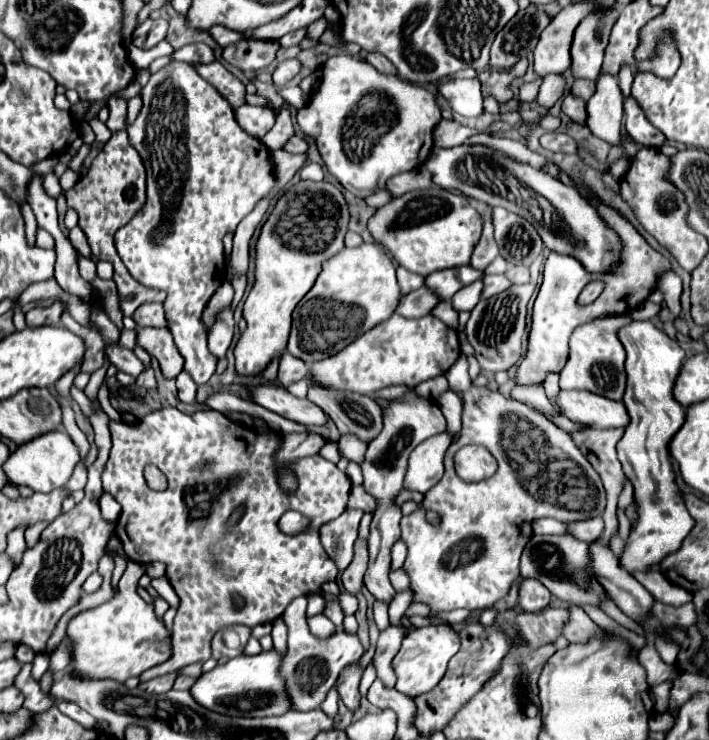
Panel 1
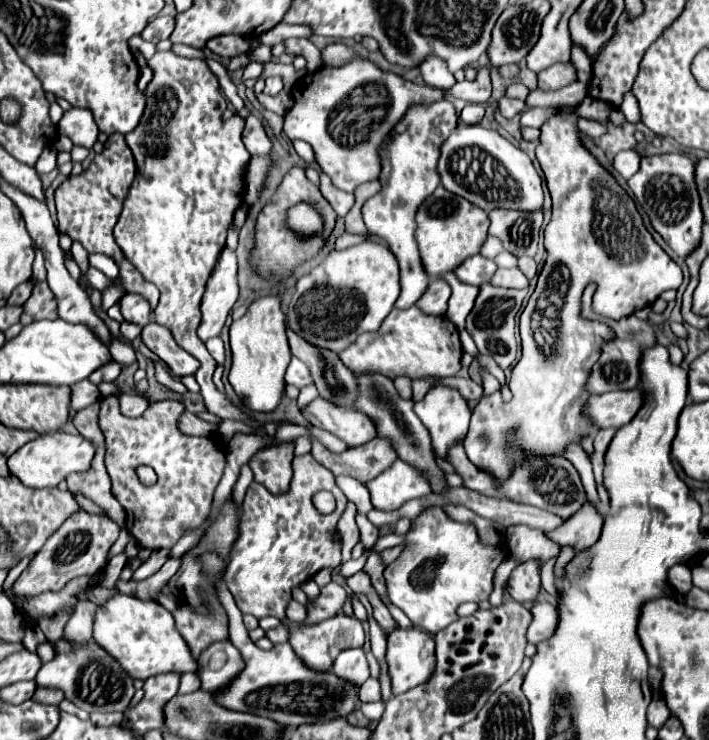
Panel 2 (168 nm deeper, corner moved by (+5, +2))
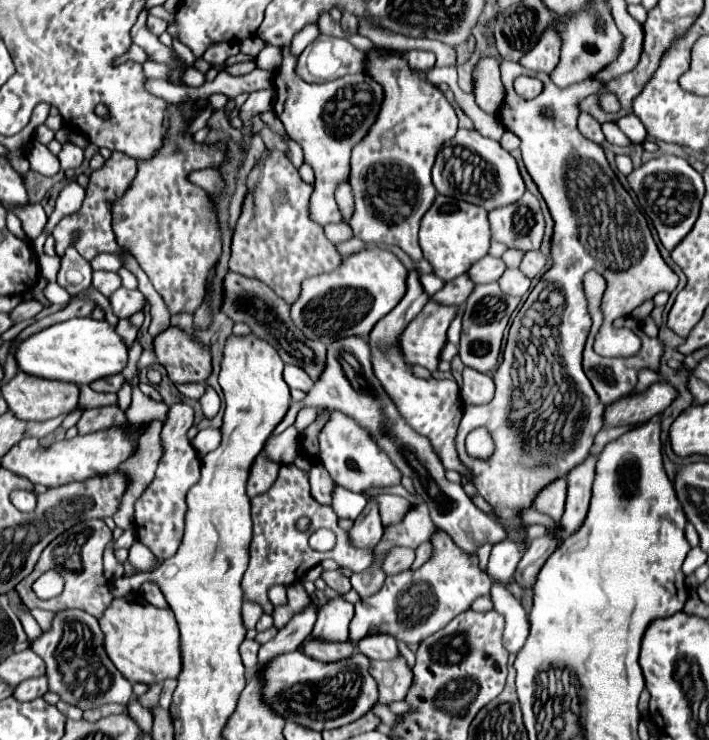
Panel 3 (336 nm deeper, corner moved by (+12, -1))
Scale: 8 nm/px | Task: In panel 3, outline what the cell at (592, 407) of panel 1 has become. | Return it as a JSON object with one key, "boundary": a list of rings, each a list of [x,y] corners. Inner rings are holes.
{"boundary":[[[658,381],[652,383],[644,393],[640,395],[626,395],[612,403],[606,413],[604,413],[604,425],[614,427],[614,425],[634,425],[634,423],[644,423],[660,413],[678,397],[678,391],[666,383]]]}

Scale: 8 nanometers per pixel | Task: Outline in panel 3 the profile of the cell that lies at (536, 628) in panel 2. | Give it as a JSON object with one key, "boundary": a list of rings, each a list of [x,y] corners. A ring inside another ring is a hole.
{"boundary":[[[492,581],[492,601],[494,609],[504,615],[506,619],[506,633],[504,633],[504,647],[508,653],[518,653],[528,637],[528,615],[522,609],[520,601],[512,597],[504,583]]]}

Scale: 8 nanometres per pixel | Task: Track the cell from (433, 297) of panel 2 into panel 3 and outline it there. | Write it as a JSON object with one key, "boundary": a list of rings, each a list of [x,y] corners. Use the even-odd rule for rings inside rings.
{"boundary":[[[460,275],[454,281],[446,283],[432,299],[442,303],[442,305],[464,305],[468,295],[474,291],[474,283],[472,279],[468,279],[468,275]]]}

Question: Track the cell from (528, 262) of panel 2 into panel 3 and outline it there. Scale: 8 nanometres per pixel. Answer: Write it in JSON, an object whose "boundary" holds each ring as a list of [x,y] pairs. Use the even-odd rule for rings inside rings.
{"boundary":[[[528,251],[526,257],[524,257],[522,263],[520,263],[520,271],[522,271],[526,277],[534,279],[536,275],[542,273],[542,269],[546,267],[546,261],[548,261],[548,257],[546,257],[544,253],[540,253],[540,251]]]}

